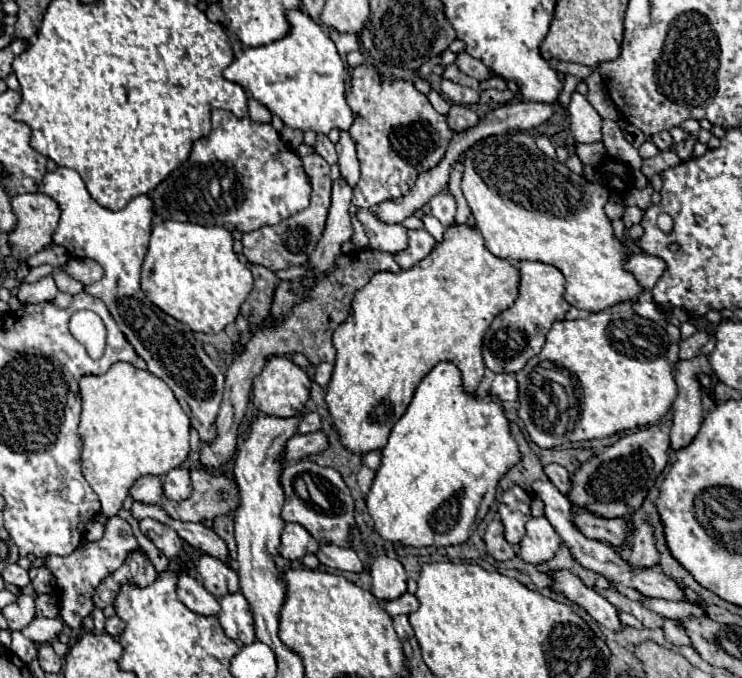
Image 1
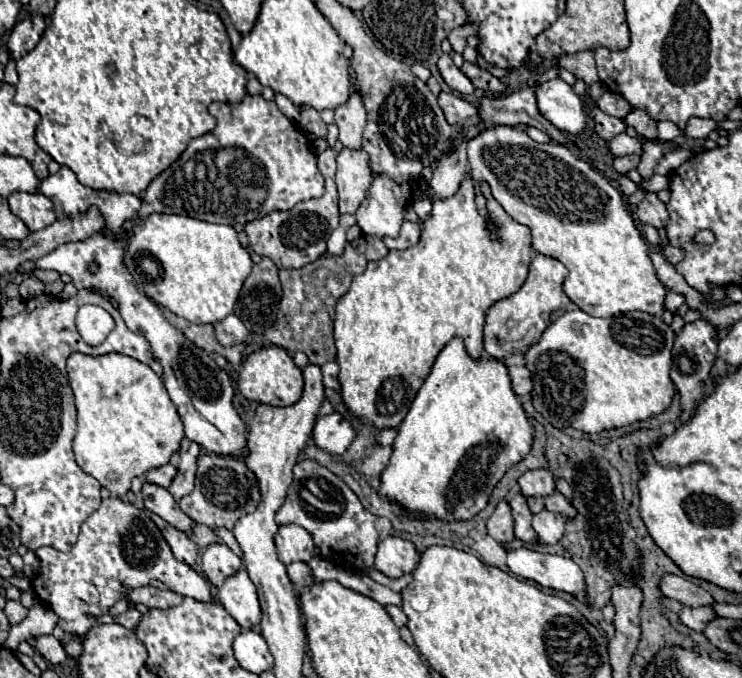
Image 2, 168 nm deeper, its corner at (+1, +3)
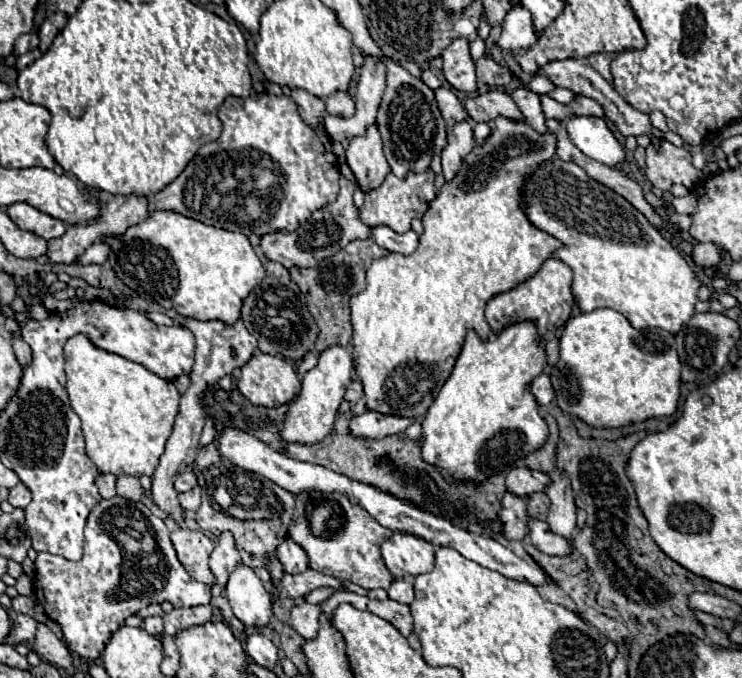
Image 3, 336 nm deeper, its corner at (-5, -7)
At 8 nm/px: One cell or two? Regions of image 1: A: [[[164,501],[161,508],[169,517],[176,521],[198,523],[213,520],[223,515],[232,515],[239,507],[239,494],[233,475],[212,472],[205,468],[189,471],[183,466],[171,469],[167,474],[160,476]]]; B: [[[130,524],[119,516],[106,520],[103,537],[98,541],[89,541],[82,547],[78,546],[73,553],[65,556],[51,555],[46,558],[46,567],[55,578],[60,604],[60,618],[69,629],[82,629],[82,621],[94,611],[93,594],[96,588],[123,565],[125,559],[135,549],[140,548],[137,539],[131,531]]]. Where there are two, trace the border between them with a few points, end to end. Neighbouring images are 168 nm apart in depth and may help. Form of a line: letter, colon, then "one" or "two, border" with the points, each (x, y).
A: two, border (190, 471), (190, 494), (178, 501), (165, 499)
B: one

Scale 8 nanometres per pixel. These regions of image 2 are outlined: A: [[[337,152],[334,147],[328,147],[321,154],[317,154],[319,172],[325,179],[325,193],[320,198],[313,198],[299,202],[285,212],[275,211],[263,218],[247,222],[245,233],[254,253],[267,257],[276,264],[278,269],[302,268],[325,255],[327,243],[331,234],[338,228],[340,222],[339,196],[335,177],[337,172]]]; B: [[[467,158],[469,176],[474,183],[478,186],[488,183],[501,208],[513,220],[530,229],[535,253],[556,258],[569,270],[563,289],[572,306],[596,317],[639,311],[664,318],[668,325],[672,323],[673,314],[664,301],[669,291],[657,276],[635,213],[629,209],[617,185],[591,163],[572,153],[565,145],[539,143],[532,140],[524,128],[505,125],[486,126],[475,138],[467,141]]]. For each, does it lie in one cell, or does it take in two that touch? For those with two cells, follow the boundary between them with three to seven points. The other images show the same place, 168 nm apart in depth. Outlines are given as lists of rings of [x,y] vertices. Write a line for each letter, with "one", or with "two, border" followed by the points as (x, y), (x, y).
A: one
B: one

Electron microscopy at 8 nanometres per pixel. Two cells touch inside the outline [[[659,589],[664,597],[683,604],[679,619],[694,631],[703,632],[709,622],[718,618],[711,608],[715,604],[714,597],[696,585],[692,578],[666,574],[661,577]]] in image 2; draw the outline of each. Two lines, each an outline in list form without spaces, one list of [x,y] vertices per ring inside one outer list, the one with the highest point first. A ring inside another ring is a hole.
[[[666,574],[661,577],[659,584],[661,595],[672,598],[690,607],[713,606],[714,597],[706,589],[701,588],[692,581],[692,578],[681,577],[675,574]]]
[[[683,606],[682,611],[680,611],[678,615],[685,626],[698,632],[703,632],[709,622],[718,618],[718,615],[716,615],[716,612],[714,612],[711,606]]]

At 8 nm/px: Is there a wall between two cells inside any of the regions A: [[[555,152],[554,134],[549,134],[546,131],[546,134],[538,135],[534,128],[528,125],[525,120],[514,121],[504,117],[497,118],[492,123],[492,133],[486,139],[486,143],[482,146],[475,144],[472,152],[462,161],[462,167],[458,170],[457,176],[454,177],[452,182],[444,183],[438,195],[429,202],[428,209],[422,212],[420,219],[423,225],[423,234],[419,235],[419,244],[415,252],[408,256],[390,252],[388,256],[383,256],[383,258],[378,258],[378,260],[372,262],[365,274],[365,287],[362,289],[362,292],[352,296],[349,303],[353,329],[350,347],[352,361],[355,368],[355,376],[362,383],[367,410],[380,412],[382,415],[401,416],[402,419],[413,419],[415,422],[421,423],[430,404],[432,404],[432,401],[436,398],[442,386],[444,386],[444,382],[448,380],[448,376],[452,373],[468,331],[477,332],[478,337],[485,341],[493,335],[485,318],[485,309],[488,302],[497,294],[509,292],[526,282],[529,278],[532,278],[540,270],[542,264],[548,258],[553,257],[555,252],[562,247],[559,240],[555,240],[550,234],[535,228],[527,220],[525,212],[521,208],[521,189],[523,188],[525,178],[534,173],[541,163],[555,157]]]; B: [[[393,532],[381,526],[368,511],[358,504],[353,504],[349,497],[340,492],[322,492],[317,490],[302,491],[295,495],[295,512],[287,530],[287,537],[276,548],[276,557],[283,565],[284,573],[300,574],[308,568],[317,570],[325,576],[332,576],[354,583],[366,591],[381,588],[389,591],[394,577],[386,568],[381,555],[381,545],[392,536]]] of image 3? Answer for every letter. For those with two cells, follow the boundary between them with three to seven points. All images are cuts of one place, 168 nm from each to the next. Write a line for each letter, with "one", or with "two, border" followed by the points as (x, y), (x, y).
A: one
B: two, border (287, 537), (293, 539), (304, 550), (309, 567)

